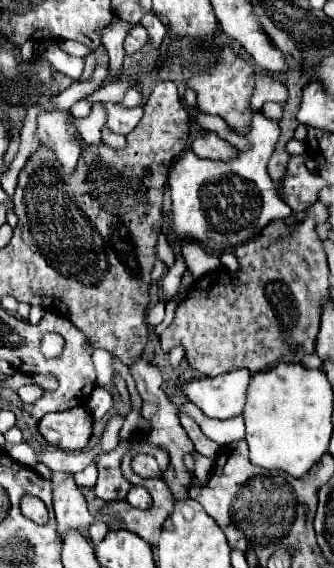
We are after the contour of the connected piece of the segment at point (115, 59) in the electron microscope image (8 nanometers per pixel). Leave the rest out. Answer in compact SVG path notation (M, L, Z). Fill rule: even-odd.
M118 20L116 24L110 24L108 28L100 30L102 46L106 48L106 52L110 56L110 74L112 74L112 78L118 78L120 72L122 72L122 60L124 60L122 42L124 42L130 28L132 28L132 24L124 22L124 20Z

